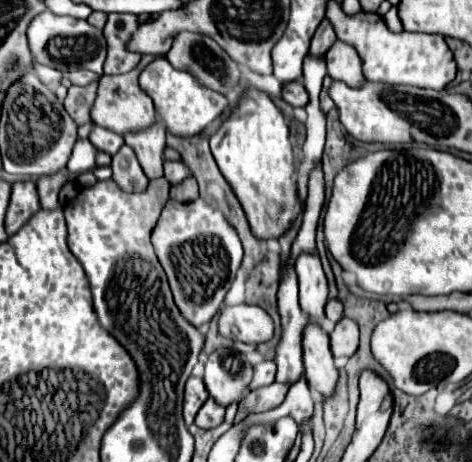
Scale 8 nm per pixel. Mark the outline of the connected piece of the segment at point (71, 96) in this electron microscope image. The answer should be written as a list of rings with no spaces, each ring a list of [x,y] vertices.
[[[89,84],[85,88],[77,88],[77,86],[69,88],[69,94],[65,98],[65,110],[73,116],[73,120],[77,120],[77,124],[91,122],[89,112],[95,102],[95,94],[97,94],[97,84]]]

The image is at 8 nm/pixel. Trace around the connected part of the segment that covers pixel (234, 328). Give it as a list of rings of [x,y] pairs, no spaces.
[[[225,306],[219,316],[219,332],[245,344],[261,344],[273,338],[273,320],[259,306]]]

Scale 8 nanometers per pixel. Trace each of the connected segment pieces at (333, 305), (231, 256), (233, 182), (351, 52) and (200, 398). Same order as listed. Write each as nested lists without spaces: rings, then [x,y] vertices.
[[[329,300],[327,302],[327,306],[325,306],[325,314],[327,314],[327,318],[335,324],[335,322],[339,322],[341,318],[343,318],[343,302],[341,300]]]
[[[201,198],[193,202],[169,200],[151,234],[153,248],[167,272],[175,304],[183,318],[199,328],[219,312],[243,258],[237,232],[225,224],[225,216],[209,208]]]
[[[241,82],[241,88],[243,106],[239,106],[211,136],[211,152],[223,178],[237,196],[253,236],[257,240],[277,240],[303,212],[303,204],[297,196],[297,166],[289,140],[289,126],[265,92],[255,90],[247,82]]]
[[[337,40],[327,52],[325,60],[327,60],[327,74],[333,80],[341,80],[351,88],[357,88],[361,82],[365,82],[361,70],[361,58],[357,56],[355,48],[349,48],[349,44],[341,44]]]
[[[191,376],[185,384],[185,404],[183,404],[183,418],[185,418],[187,426],[193,424],[195,414],[199,412],[199,408],[205,404],[207,398],[209,398],[209,392],[207,392],[203,380]]]

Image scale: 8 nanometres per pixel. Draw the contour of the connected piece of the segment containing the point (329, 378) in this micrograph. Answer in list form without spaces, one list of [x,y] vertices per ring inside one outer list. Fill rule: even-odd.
[[[307,324],[303,336],[303,362],[307,384],[321,396],[331,398],[339,380],[339,372],[333,364],[329,350],[329,336],[317,324]]]

